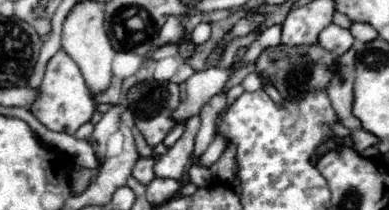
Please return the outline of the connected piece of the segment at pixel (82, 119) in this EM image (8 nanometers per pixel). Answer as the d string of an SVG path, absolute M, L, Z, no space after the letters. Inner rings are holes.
M57 51L49 63L47 63L47 71L45 77L37 89L37 97L31 103L31 113L51 131L65 131L65 133L75 133L83 123L87 123L91 119L91 115L95 113L95 101L89 93L89 89L85 87L83 75L79 71L79 67L73 63L73 59L65 53L65 51Z

